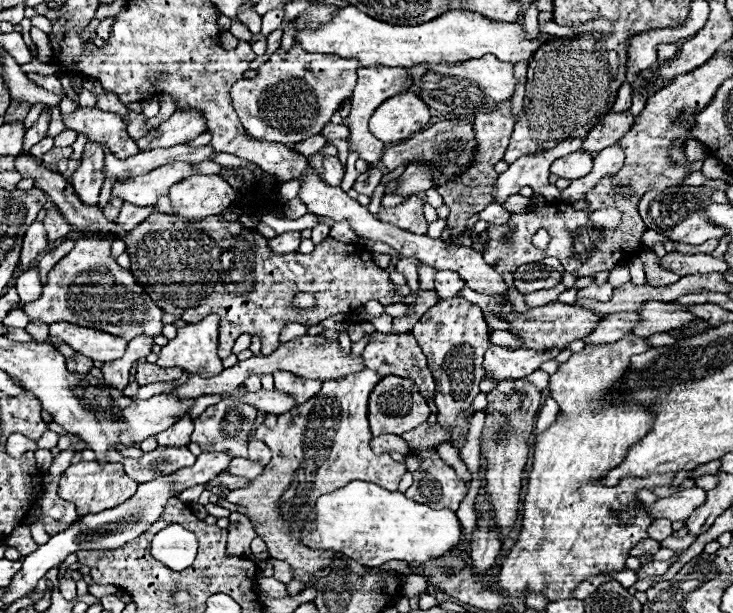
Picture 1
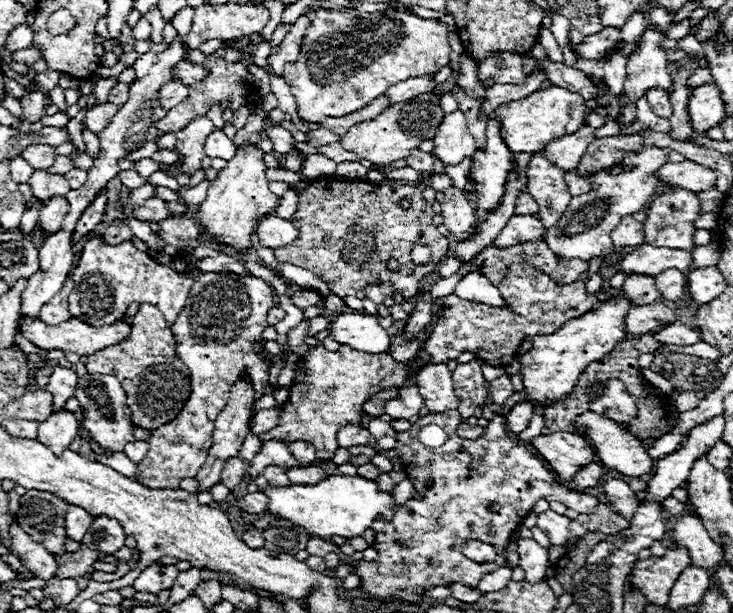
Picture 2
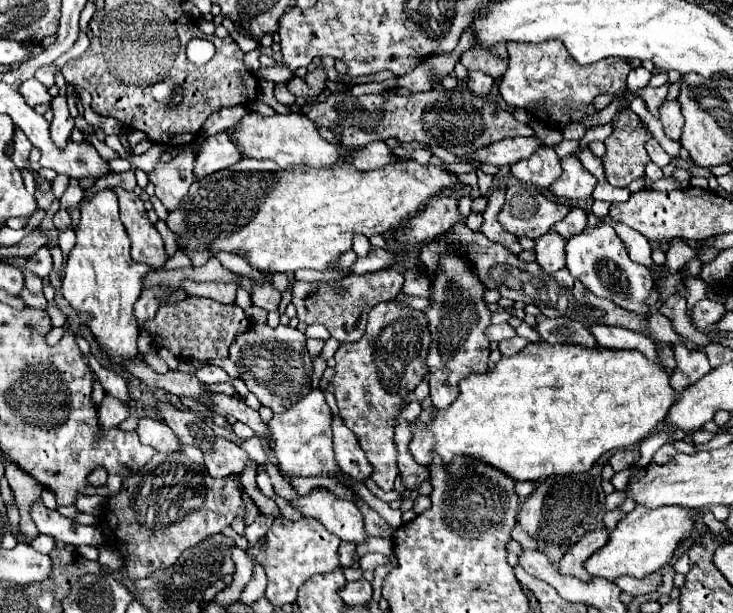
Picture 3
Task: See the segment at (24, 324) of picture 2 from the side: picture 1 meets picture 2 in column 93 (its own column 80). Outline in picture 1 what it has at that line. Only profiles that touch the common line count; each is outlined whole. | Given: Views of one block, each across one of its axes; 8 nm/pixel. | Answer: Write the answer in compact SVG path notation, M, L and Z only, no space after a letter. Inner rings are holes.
M56 322L48 326L48 334L56 336L64 344L72 346L76 352L98 360L98 362L108 362L116 360L124 354L126 340L102 330L92 330L84 328L78 324L68 324L68 322Z

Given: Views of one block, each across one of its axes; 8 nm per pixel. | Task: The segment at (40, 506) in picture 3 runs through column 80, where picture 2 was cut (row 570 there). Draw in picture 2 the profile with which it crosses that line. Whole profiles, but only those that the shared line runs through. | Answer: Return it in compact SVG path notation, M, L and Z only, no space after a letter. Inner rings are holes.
M520 538L518 540L518 556L520 556L520 566L526 572L526 580L530 584L542 582L544 572L550 566L548 550L542 548L534 538Z

